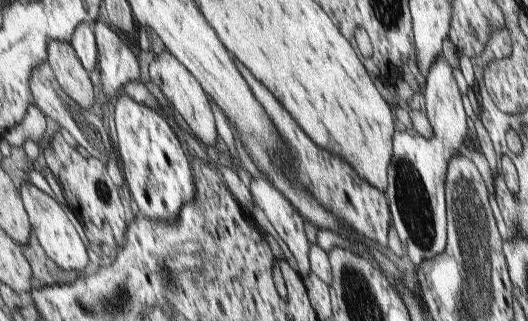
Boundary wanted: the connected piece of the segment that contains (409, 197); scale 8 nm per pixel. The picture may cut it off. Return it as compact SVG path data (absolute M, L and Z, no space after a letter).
M438 56L436 62L432 62L432 70L425 79L427 118L431 121L434 133L430 138L422 138L413 132L394 132L392 162L388 164L388 188L384 191L391 203L392 226L407 250L406 256L416 266L424 258L434 258L447 249L448 210L445 208L447 199L444 184L448 162L452 156L460 155L470 135L460 90L450 64L443 56Z

